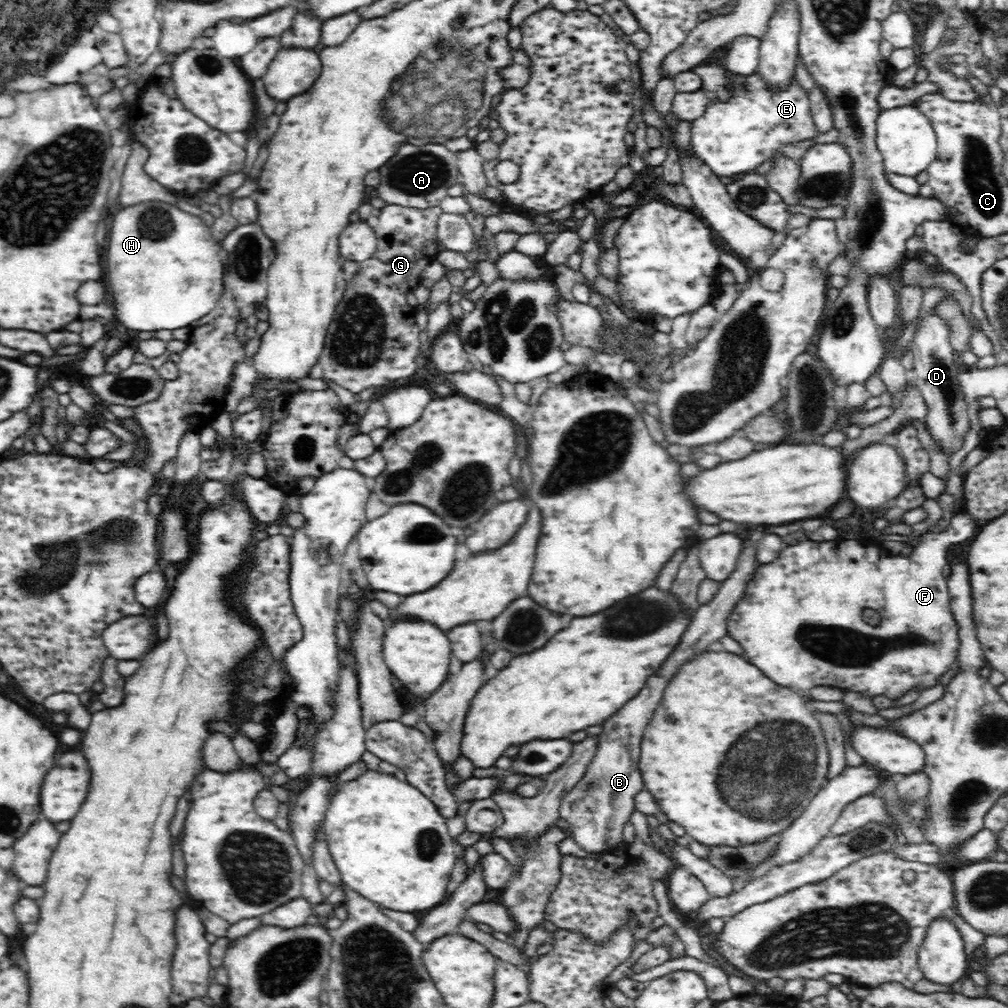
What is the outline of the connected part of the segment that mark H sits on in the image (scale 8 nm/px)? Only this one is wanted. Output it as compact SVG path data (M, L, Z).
M146 201L120 210L108 234L106 270L108 284L112 288L116 318L130 330L176 330L192 326L194 320L206 316L222 294L225 276L222 244L212 237L210 227L195 216L182 211L176 205L162 201Z

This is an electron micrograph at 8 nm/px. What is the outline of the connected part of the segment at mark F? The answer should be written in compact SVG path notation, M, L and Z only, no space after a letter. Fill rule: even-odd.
M965 510L956 512L950 521L950 524L944 530L938 531L938 534L930 532L930 534L921 536L920 543L914 547L912 556L910 558L900 558L900 560L896 560L896 555L884 556L882 545L873 541L863 541L860 537L849 539L840 536L836 539L836 542L833 542L834 546L832 546L832 540L818 544L818 542L812 542L809 538L807 539L808 542L788 546L786 550L780 552L780 556L774 562L760 564L760 566L758 566L758 563L756 564L756 570L754 570L752 578L746 582L742 598L734 604L735 607L728 614L726 635L742 644L746 660L750 660L754 666L762 668L762 672L766 672L766 676L770 676L770 680L774 680L776 684L788 686L788 688L810 690L814 686L836 686L837 689L843 691L864 692L866 696L878 696L880 694L880 696L888 696L888 698L900 698L902 694L906 694L908 690L912 690L916 686L924 690L924 688L930 688L930 686L938 684L938 676L942 676L956 662L956 656L958 656L958 626L954 621L954 616L952 616L952 610L950 610L950 595L942 570L944 570L944 566L949 564L948 548L968 540L976 532L974 519L966 514ZM864 608L874 608L882 616L882 624L880 626L868 626L864 620L860 620L860 612Z

